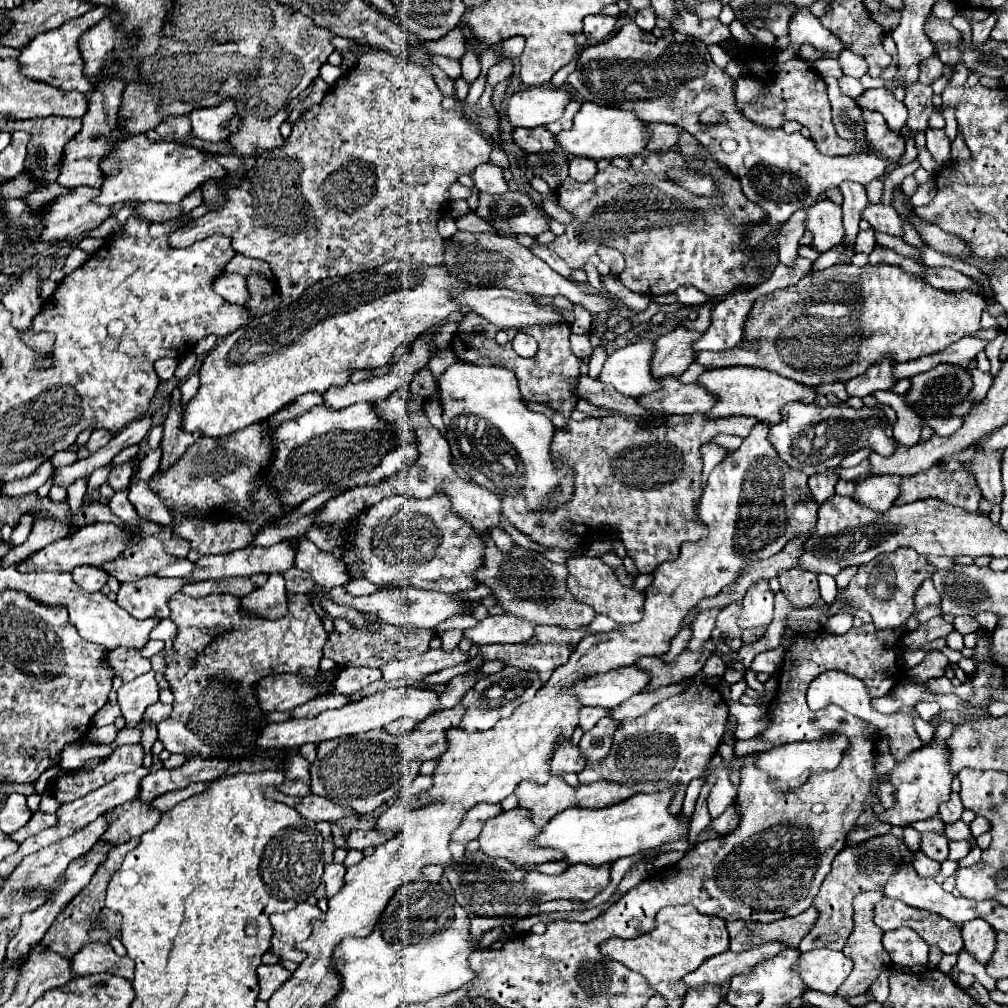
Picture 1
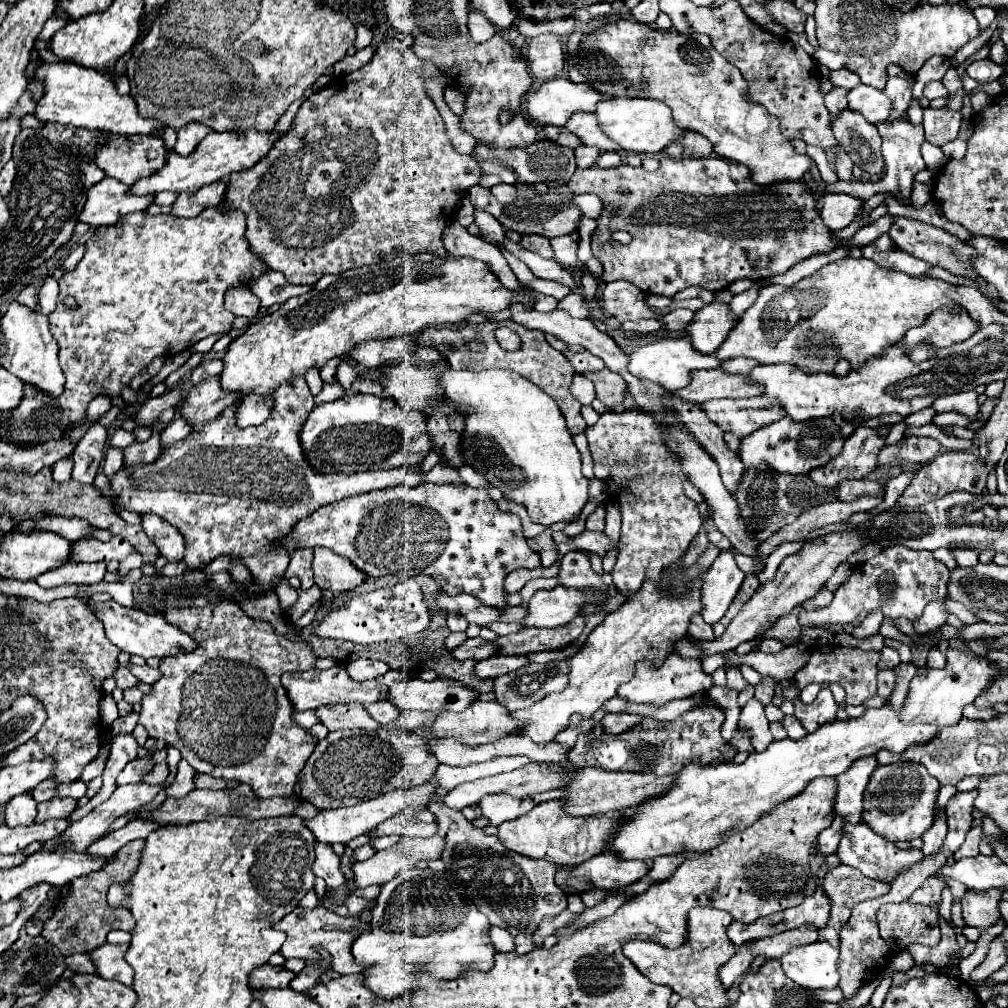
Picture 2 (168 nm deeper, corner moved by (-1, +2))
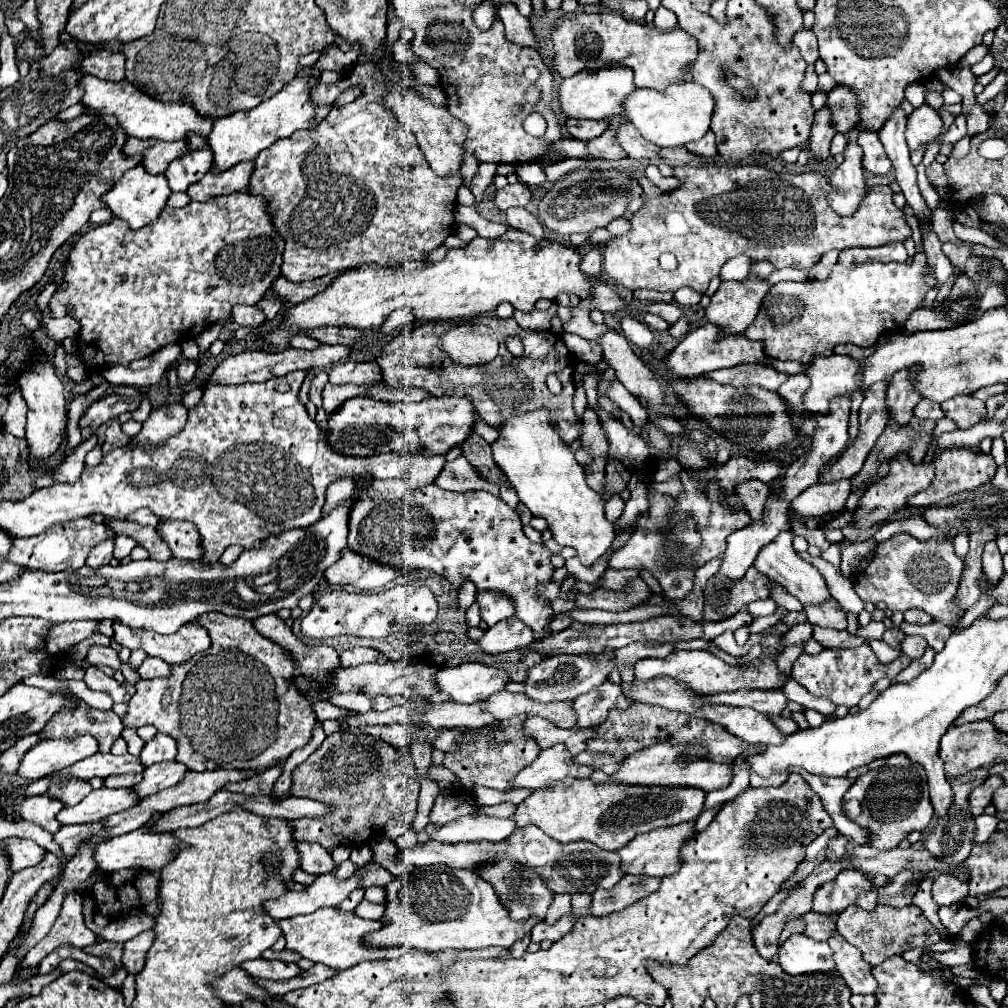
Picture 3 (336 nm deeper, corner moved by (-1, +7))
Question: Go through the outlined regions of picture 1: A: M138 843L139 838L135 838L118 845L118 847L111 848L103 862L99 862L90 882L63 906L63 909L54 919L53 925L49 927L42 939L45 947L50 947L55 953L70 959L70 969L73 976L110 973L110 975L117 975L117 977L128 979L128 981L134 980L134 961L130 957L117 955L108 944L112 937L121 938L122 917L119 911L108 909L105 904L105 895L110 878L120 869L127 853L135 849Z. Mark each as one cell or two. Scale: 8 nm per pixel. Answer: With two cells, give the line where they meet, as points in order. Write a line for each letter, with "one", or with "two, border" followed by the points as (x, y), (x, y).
A: two, border (107, 944), (97, 942), (84, 944), (69, 958)

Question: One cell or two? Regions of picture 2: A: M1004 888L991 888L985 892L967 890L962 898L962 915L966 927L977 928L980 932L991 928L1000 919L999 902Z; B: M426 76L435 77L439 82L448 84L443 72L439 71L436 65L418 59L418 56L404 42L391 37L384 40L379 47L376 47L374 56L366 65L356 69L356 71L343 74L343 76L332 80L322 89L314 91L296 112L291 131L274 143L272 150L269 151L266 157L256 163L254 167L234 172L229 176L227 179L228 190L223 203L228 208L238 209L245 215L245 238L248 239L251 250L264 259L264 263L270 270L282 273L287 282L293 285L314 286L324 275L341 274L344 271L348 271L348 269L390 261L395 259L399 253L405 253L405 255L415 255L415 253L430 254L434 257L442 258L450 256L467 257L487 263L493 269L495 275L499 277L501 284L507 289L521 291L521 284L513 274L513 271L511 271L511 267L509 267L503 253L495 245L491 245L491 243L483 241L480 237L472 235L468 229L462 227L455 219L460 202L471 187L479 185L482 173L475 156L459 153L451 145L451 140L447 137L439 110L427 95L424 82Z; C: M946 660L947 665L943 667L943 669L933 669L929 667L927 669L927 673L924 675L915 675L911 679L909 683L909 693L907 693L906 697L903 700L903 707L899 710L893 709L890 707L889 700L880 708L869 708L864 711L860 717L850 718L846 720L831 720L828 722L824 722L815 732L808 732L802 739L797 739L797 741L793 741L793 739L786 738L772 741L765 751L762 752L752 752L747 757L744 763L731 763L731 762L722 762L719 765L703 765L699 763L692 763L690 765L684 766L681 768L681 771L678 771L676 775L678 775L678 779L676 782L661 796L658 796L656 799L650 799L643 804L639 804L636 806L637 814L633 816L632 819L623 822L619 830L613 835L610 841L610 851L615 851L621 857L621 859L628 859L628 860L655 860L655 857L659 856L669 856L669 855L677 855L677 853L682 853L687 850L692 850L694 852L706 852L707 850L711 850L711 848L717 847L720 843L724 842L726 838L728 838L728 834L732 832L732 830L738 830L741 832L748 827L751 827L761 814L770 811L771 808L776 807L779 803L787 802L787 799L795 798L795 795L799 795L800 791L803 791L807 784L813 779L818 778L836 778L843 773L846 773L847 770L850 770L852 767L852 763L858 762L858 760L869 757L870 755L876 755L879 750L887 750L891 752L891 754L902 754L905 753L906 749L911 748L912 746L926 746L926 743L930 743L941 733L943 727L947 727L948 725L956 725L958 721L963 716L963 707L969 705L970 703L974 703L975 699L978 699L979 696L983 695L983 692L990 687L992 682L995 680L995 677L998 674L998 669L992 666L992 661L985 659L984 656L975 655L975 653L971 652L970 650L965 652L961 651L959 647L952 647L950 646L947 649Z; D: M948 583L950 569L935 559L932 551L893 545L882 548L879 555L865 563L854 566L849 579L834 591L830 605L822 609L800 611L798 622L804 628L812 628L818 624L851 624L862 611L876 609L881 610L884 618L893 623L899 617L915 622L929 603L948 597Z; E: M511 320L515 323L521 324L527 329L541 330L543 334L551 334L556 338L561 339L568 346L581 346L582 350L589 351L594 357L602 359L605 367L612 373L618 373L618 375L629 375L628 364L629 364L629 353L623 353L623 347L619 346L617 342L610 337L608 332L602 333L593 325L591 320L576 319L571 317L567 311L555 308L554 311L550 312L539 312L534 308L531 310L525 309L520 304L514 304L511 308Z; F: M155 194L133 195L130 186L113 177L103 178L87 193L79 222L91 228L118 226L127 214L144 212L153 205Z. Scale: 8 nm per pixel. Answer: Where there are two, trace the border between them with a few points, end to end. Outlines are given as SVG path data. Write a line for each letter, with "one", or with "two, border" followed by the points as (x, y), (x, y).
A: one
B: two, border (455, 219), (444, 227), (441, 235), (442, 245), (449, 256)
C: one
D: one
E: one
F: one

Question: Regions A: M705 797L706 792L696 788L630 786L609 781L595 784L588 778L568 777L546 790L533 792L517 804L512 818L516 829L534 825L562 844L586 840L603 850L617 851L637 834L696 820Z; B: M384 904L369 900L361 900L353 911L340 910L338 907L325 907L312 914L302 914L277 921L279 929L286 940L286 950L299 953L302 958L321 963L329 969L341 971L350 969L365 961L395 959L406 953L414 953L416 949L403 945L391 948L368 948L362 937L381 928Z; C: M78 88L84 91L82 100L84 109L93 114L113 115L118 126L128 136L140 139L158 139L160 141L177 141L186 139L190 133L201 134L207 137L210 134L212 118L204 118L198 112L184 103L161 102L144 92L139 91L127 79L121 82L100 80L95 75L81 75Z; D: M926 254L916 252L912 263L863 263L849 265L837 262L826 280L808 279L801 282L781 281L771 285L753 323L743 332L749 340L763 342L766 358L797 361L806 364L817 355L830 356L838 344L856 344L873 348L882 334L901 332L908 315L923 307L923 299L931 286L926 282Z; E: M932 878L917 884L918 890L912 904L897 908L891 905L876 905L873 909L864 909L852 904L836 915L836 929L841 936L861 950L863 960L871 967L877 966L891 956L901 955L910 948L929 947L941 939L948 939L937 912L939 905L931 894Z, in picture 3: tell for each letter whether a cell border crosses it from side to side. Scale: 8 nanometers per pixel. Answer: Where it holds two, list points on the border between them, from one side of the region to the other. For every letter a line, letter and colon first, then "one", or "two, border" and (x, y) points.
A: one
B: two, border (353, 913), (361, 917), (381, 921)
C: one
D: one
E: two, border (912, 904), (916, 905), (938, 930), (941, 938)

